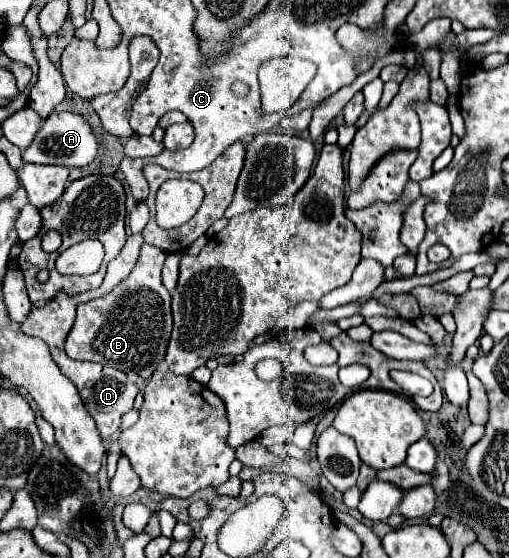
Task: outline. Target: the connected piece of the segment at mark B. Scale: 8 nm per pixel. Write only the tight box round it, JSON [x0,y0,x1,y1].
[65,243,171,377]

